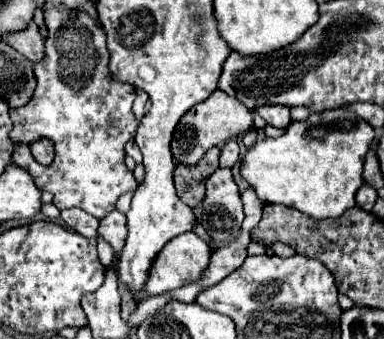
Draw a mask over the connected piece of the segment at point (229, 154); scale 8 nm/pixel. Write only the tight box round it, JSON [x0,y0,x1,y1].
[219,139,239,167]

